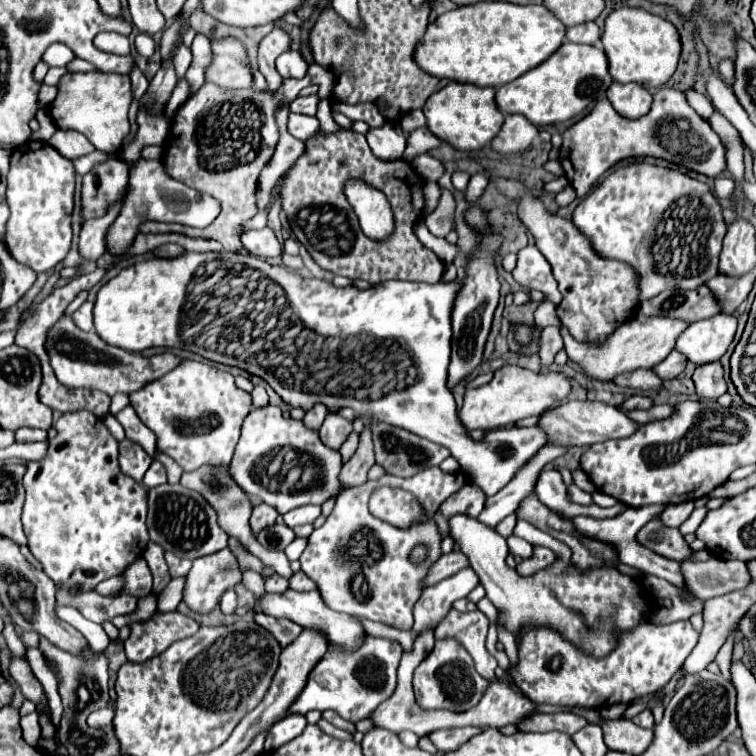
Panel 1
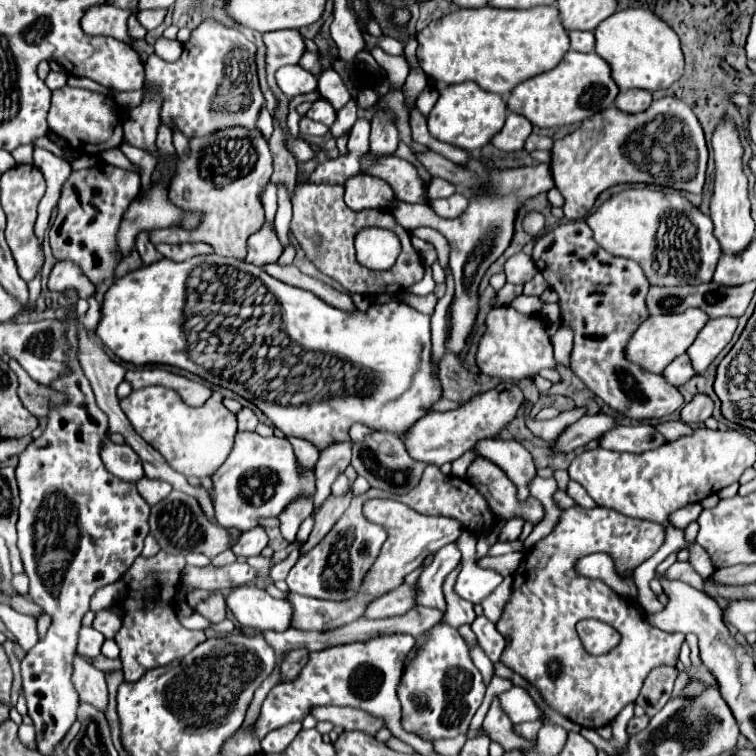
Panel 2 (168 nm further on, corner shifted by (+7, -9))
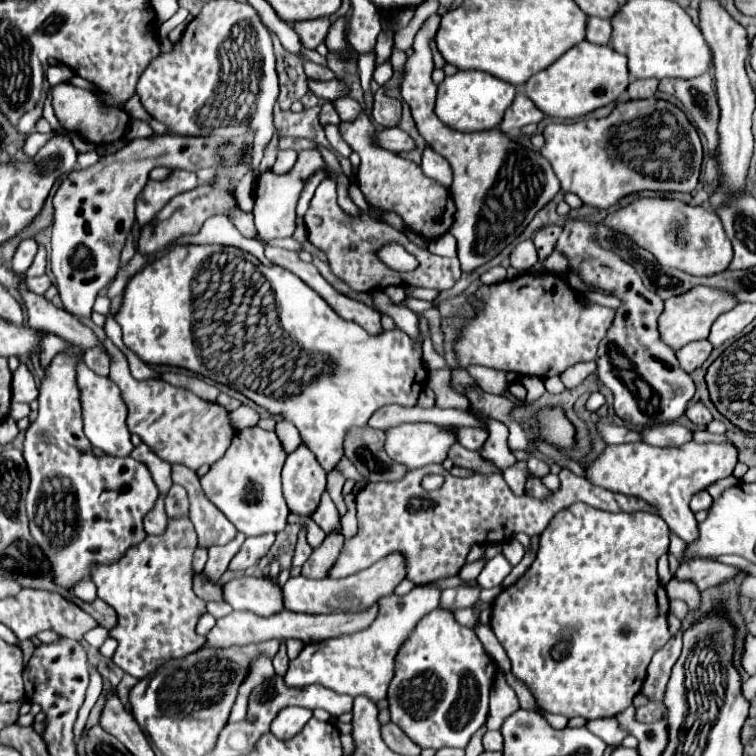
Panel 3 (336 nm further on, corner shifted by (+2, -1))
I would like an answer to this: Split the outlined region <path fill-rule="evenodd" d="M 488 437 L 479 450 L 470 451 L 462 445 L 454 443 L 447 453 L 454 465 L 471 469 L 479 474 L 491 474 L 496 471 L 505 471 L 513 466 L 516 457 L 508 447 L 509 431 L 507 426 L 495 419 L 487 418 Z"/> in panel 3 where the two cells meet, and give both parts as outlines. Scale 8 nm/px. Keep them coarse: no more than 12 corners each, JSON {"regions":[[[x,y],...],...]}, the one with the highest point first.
{"regions":[[[487,418],[488,437],[479,448],[481,458],[501,472],[513,466],[516,457],[508,447],[507,426]],[[458,443],[447,457],[454,465],[479,474],[500,471],[496,464],[481,458]]]}

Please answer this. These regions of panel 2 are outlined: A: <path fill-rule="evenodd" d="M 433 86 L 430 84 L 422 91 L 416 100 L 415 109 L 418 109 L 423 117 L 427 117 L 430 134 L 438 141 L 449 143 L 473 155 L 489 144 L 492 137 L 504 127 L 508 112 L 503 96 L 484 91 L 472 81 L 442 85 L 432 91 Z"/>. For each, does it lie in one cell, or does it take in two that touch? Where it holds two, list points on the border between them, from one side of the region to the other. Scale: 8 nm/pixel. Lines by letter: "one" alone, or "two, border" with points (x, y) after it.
A: two, border (438, 88), (437, 98), (427, 116)

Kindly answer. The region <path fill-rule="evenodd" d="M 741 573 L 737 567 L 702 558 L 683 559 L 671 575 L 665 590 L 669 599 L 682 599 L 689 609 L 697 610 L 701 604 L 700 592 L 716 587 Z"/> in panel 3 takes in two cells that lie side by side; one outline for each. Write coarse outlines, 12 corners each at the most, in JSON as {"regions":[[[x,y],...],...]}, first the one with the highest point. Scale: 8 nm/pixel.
{"regions":[[[702,558],[683,559],[673,576],[699,592],[741,573]],[[671,575],[664,586],[669,599],[682,599],[689,609],[701,604],[700,592],[691,582]]]}

